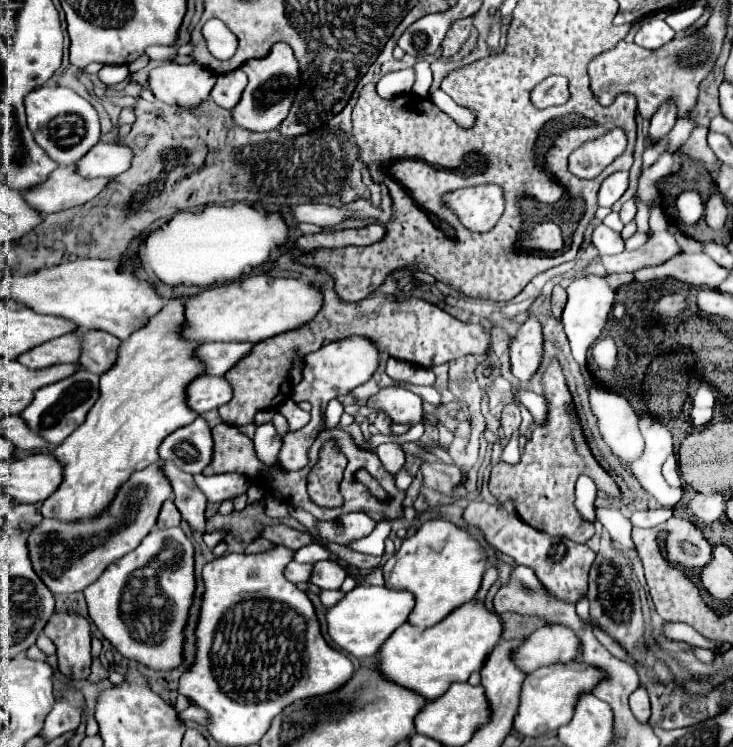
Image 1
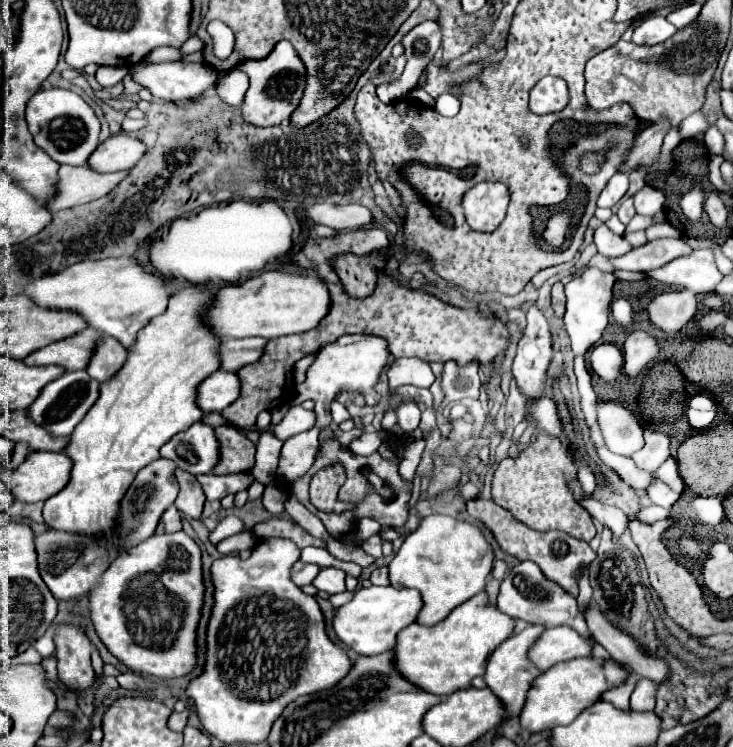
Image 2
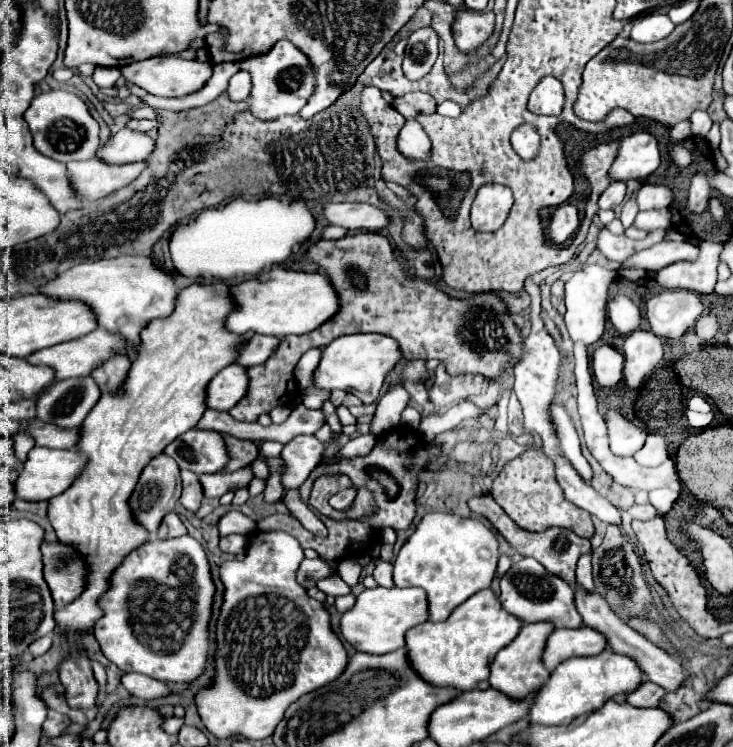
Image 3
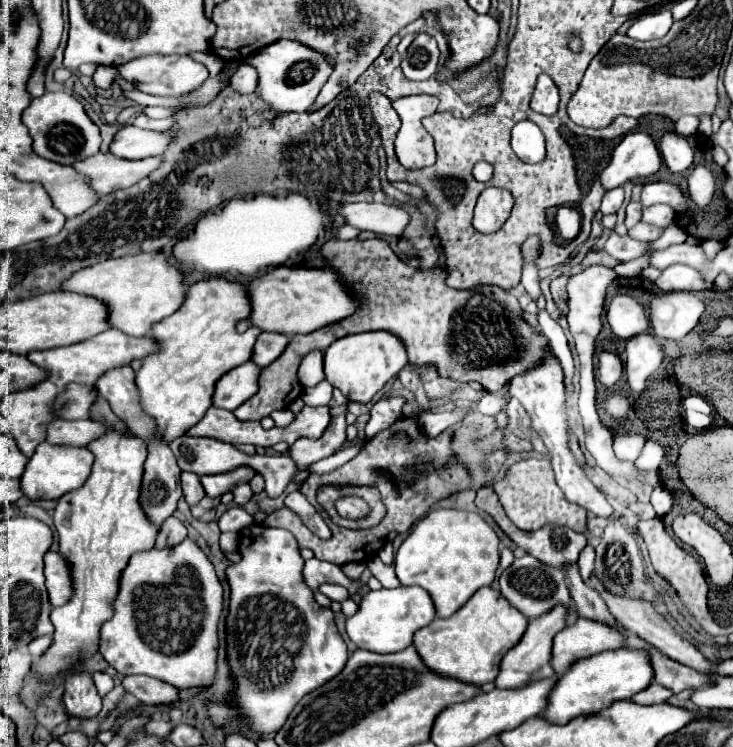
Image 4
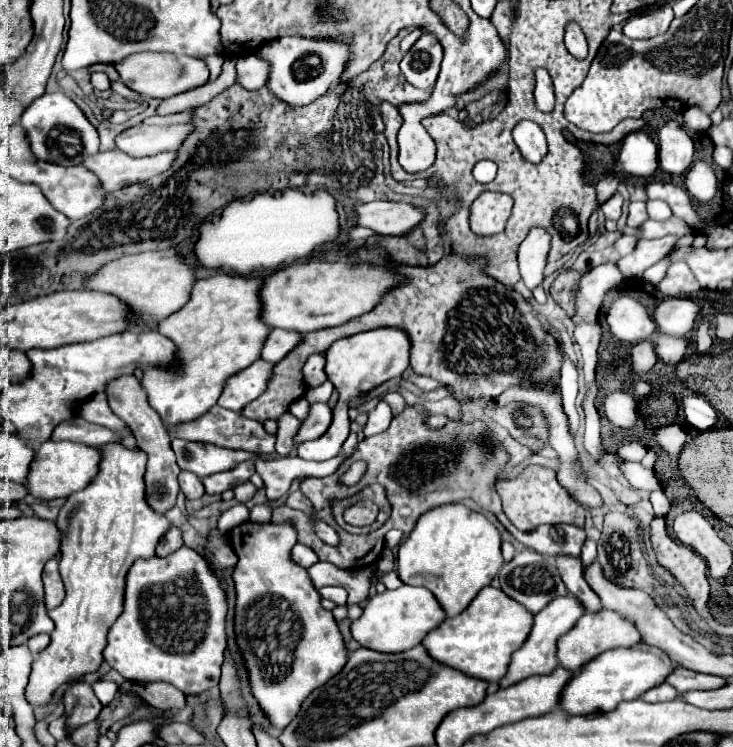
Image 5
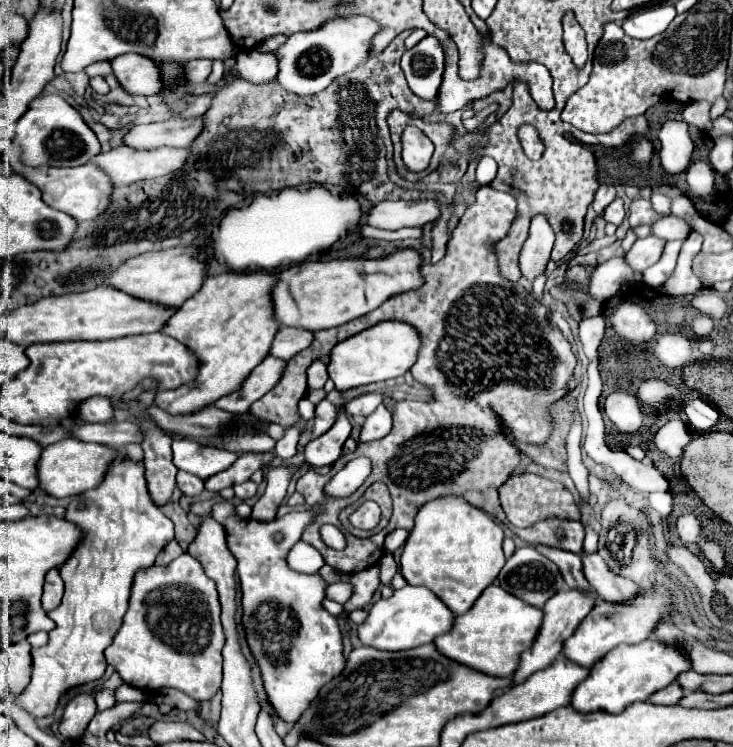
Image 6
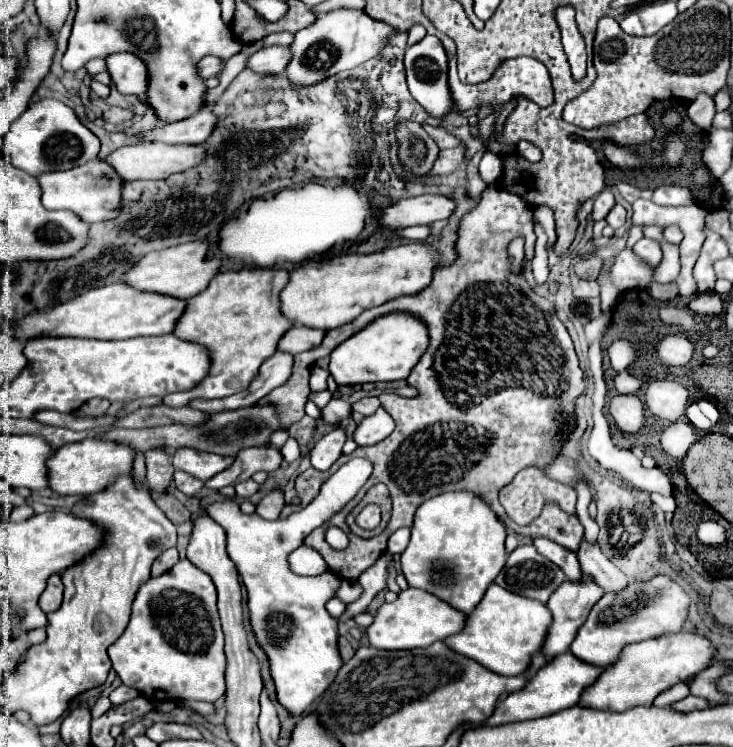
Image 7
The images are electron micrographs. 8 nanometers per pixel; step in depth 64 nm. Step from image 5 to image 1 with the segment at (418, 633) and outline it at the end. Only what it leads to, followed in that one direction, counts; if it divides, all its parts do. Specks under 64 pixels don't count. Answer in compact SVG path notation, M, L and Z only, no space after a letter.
M358 584L354 590L350 590L340 602L336 602L332 608L326 612L326 624L328 624L328 636L332 642L356 656L358 660L370 658L378 652L382 642L406 622L408 614L414 608L414 596L410 592L398 592L398 590L388 590L384 586L366 586Z

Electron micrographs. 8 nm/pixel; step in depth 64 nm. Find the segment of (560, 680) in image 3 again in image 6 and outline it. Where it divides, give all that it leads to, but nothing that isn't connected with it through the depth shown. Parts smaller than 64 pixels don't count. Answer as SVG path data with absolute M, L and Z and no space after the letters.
M648 638L640 644L634 644L634 646L620 644L618 648L608 652L608 656L604 656L590 668L588 680L582 680L576 686L570 706L576 708L576 712L602 710L602 712L616 714L616 712L622 712L628 704L646 702L650 694L672 684L674 678L684 670L690 670L688 658L680 650L660 644L652 638Z

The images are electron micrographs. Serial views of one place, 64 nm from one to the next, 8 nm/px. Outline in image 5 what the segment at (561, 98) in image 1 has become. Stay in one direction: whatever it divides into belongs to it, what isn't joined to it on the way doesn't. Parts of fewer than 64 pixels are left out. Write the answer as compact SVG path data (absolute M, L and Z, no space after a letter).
M544 68L535 70L534 99L536 108L540 112L552 112L554 110L554 104L556 104L554 86L552 86L552 80Z

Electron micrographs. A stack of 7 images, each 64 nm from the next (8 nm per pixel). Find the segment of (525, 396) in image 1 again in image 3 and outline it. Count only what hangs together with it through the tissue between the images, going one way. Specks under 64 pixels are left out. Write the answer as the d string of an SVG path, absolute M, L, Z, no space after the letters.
M554 404L548 412L552 416L552 424L556 428L556 436L560 440L560 448L562 448L564 456L568 456L570 464L574 466L574 470L584 480L588 480L588 484L590 484L592 482L592 468L590 468L588 460L580 452L580 438L578 438L576 430L574 430L574 424L572 424L568 412L560 404Z

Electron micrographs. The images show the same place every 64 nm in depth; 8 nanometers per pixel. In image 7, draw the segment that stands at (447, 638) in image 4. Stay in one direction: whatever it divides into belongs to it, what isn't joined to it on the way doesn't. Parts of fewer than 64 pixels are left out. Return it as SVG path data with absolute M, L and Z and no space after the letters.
M490 584L480 604L468 614L468 624L464 624L456 636L444 640L444 644L448 644L448 648L460 656L478 660L478 664L496 674L518 676L528 668L530 656L540 650L550 620L552 616L546 604L512 594L498 584Z

